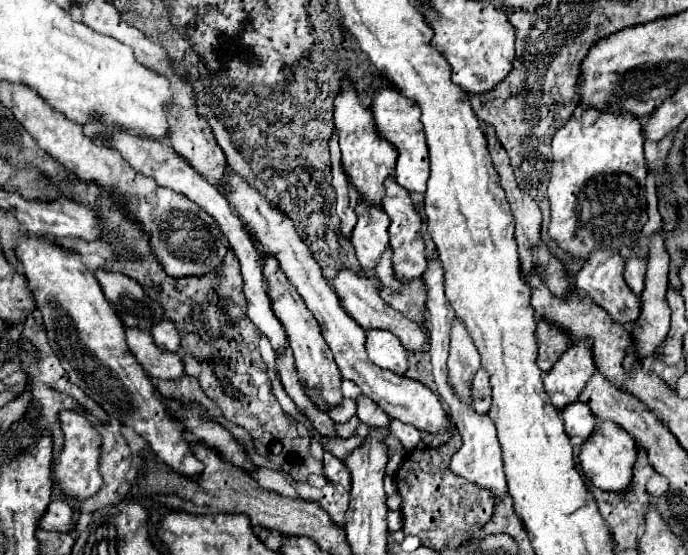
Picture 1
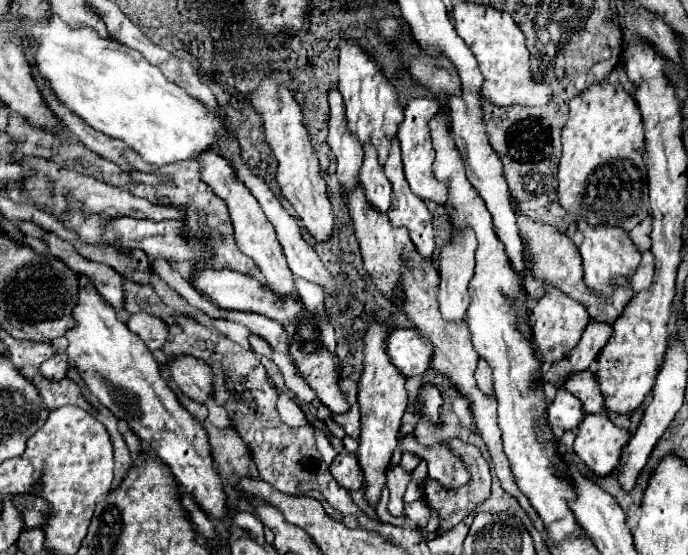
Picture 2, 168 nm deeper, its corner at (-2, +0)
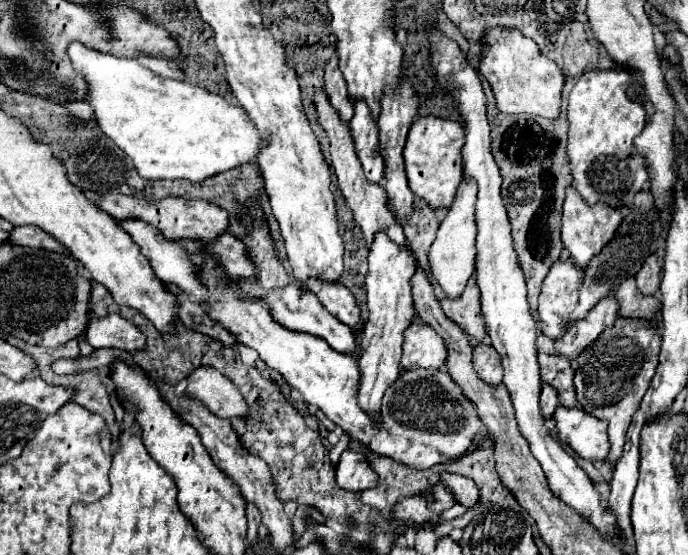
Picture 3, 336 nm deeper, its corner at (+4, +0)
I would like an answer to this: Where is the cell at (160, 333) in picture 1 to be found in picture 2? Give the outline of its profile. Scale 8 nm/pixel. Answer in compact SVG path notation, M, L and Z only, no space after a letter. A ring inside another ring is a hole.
M138 312L138 314L128 316L126 326L130 332L138 334L152 352L160 350L166 336L168 336L168 326L160 318L146 314L146 312Z

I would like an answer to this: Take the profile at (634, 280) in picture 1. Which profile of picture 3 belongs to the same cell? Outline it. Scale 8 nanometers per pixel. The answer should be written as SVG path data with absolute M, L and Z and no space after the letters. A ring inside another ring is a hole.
M656 254L648 256L646 262L642 264L640 272L636 274L636 284L638 284L638 290L642 294L656 294L658 288L660 288L660 274L662 274L662 262Z

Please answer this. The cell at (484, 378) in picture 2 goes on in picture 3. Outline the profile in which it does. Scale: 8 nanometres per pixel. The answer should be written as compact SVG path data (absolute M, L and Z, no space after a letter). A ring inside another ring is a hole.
M480 342L474 346L474 358L472 358L474 370L480 380L486 384L500 384L502 382L502 364L500 354L486 342Z

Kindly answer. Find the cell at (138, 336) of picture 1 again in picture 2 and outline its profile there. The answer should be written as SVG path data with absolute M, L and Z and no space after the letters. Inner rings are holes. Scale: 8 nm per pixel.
M180 356L168 364L168 372L178 388L194 402L204 404L214 392L212 372L204 360L194 356Z

